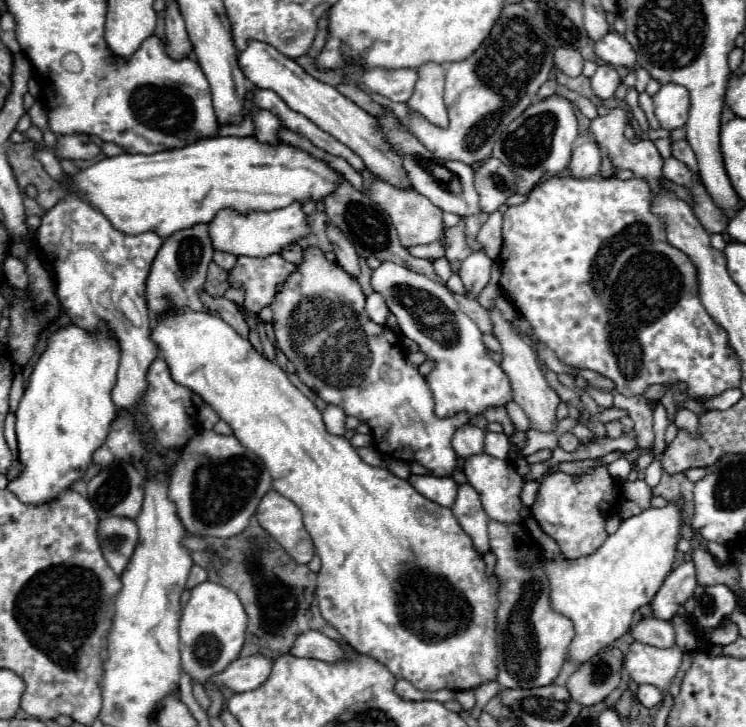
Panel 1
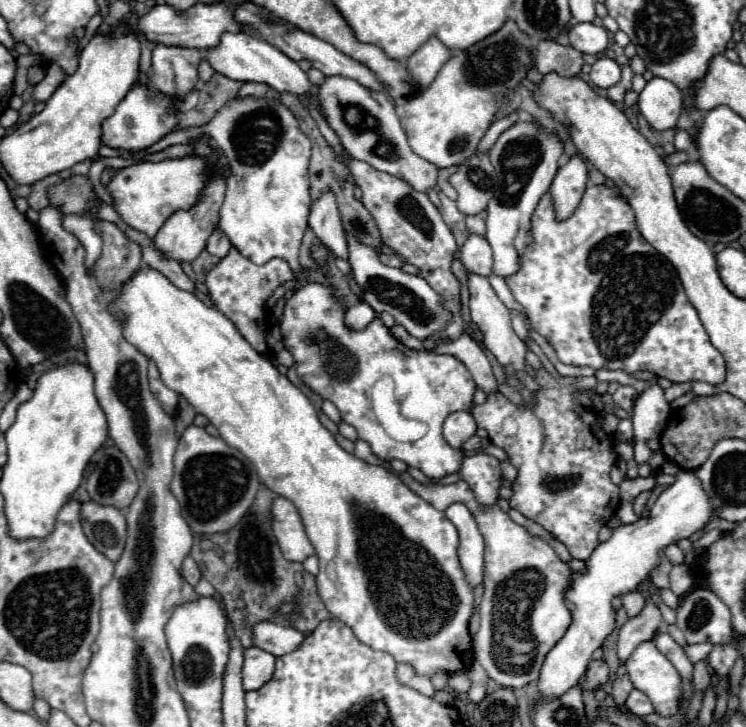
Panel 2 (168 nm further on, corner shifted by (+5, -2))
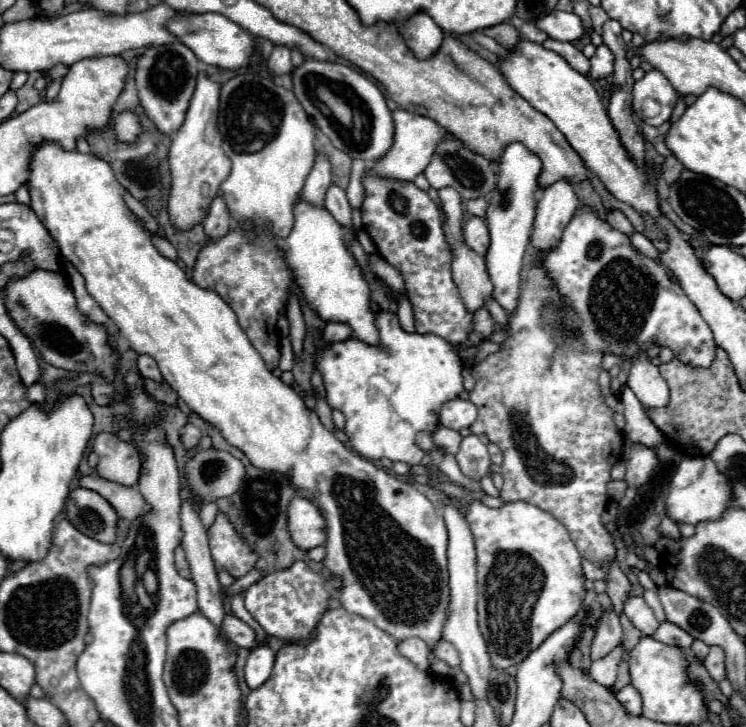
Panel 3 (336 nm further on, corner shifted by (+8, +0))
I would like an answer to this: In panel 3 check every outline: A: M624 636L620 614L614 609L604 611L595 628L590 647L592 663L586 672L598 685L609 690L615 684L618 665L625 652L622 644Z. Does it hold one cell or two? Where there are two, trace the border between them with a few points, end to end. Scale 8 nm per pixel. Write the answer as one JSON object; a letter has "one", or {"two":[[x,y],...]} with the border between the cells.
{"A":{"two":[[622,645],[615,646],[603,656],[592,661]]}}

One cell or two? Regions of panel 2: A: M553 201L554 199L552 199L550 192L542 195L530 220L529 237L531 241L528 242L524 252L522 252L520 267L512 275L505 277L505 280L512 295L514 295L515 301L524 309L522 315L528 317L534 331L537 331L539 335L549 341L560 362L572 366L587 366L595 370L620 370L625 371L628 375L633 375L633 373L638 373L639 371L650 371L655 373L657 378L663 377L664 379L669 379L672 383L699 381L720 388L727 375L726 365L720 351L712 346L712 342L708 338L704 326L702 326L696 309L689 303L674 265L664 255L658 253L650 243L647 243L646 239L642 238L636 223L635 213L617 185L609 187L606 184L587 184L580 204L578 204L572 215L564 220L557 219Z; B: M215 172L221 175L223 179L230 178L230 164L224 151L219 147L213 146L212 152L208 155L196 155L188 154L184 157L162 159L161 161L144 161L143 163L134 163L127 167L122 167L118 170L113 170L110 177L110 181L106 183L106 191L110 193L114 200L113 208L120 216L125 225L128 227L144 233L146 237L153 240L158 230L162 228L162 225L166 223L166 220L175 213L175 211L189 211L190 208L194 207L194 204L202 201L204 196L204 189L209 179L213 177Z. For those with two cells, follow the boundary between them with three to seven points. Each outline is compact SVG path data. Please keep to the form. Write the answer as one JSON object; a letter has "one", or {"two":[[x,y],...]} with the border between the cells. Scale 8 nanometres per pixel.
{"A":"one","B":"one"}

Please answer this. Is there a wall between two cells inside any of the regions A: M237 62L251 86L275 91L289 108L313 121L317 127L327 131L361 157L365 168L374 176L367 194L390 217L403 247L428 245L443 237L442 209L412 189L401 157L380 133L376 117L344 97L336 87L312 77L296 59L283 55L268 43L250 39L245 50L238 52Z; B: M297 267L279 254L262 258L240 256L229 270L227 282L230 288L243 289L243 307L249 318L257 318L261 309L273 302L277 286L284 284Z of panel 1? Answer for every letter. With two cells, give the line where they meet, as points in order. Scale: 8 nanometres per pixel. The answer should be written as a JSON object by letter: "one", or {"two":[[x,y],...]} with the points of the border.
{"A":{"two":[[374,176],[379,176],[400,188],[411,188]]},"B":"one"}

